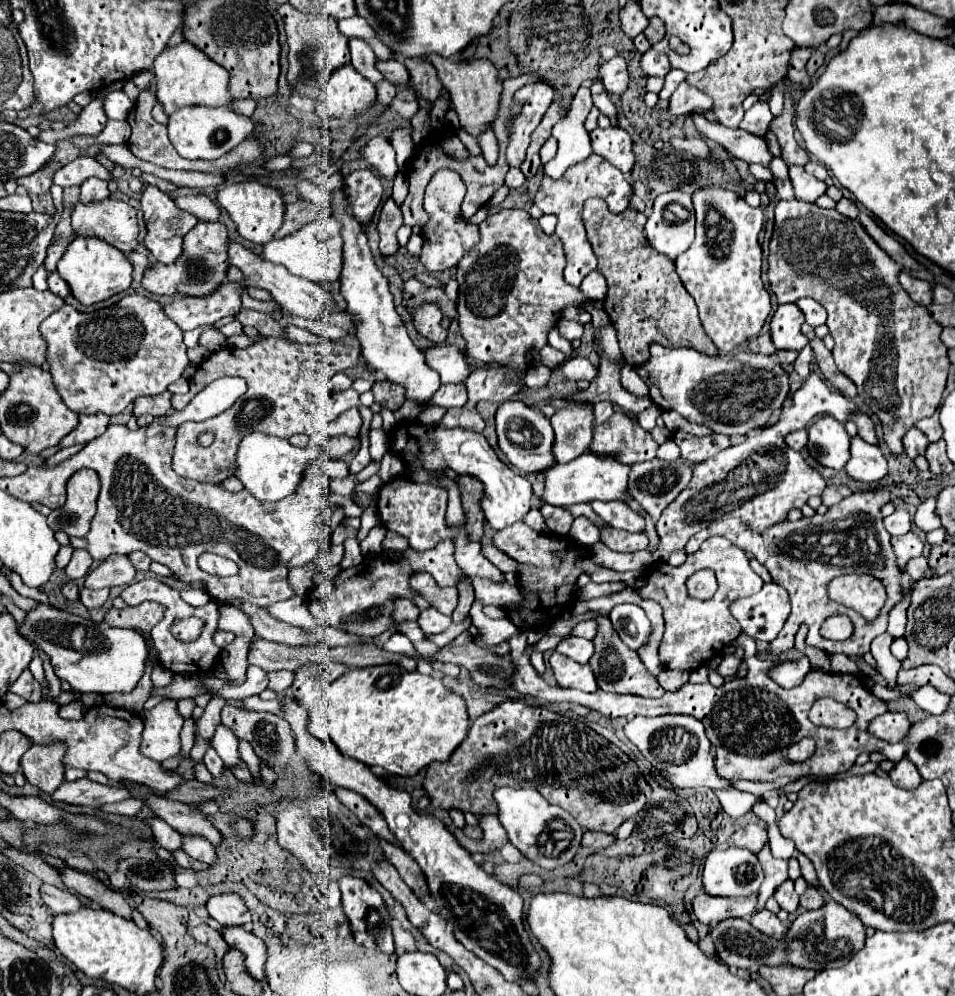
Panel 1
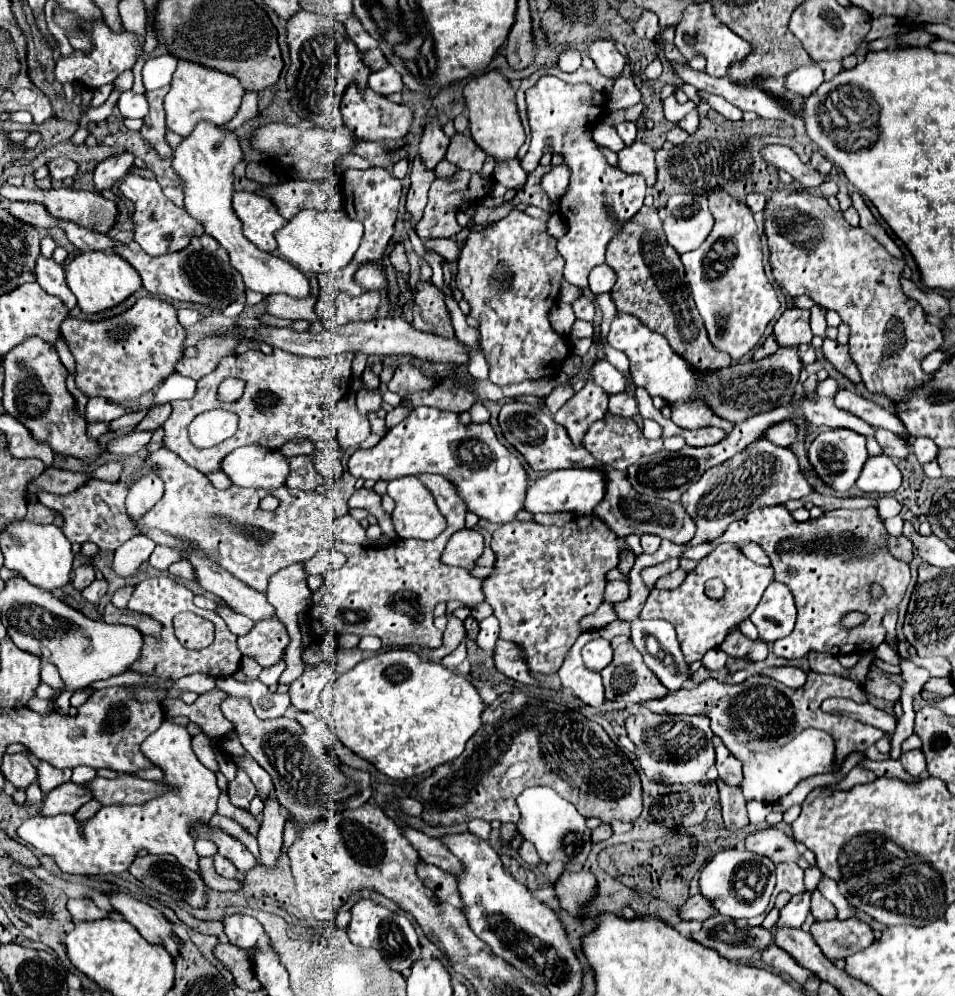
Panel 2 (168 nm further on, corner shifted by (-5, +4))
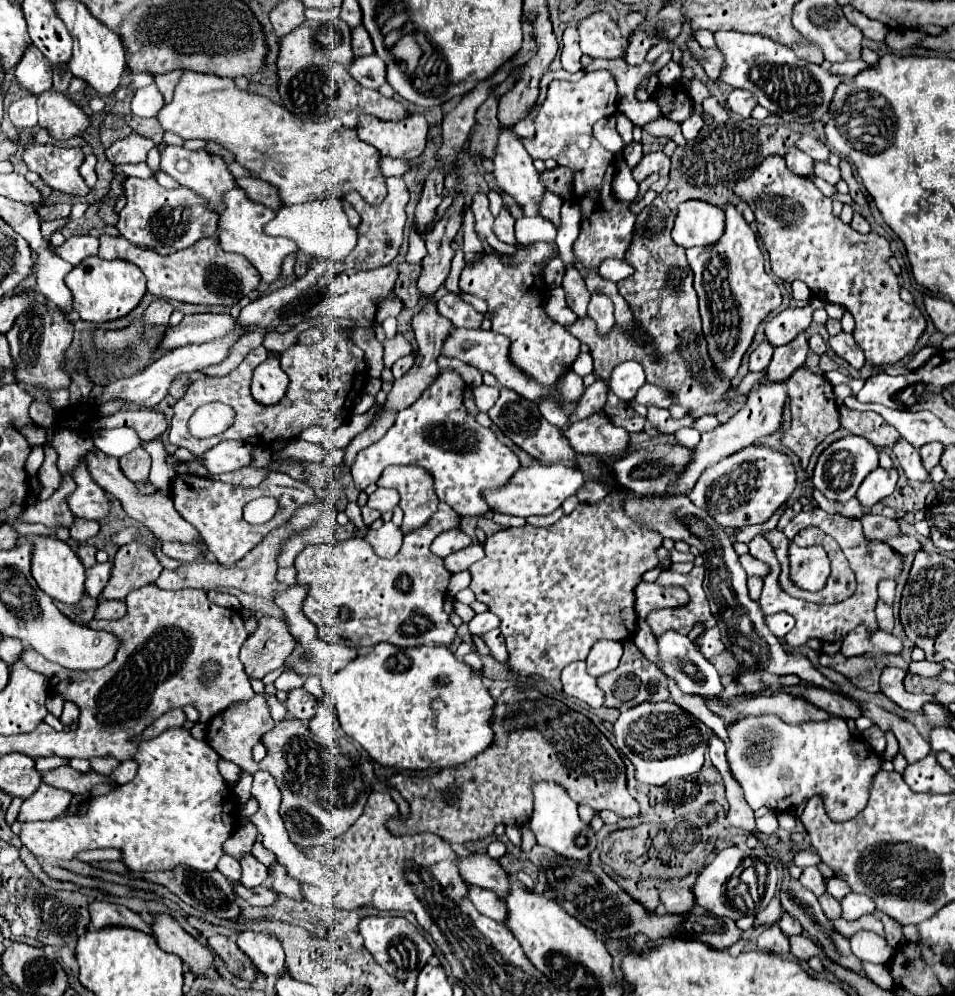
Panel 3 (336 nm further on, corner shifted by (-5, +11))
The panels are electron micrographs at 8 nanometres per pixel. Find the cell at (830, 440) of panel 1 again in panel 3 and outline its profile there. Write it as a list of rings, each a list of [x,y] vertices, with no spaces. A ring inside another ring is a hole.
[[[847,435],[837,441],[833,441],[817,459],[815,471],[813,471],[813,487],[819,489],[827,499],[837,499],[837,501],[847,501],[857,493],[859,483],[867,473],[871,473],[879,465],[879,455],[877,447],[871,445],[867,439],[859,435]]]

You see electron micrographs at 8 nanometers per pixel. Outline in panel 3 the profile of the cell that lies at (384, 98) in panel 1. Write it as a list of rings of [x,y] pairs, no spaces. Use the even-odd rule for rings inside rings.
[[[377,55],[359,57],[351,65],[351,77],[367,89],[379,89],[387,81],[387,65]]]

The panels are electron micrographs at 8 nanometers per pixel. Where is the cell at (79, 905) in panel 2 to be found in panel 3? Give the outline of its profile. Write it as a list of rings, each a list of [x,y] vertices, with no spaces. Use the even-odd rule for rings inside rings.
[[[93,899],[89,903],[89,915],[91,915],[91,923],[95,929],[107,927],[107,925],[123,925],[123,927],[133,927],[133,929],[151,933],[149,925],[143,923],[137,913],[133,913],[131,909],[127,909],[123,905]]]

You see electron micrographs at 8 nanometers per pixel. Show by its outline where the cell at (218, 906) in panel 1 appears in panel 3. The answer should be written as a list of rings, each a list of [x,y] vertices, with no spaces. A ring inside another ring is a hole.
[[[241,931],[237,933],[237,947],[253,961],[253,965],[263,975],[279,975],[285,973],[285,953],[271,933],[259,931]]]

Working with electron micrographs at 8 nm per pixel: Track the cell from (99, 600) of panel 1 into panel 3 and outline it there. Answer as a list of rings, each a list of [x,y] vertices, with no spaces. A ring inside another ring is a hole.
[[[95,563],[91,569],[87,569],[85,591],[91,597],[99,597],[109,581],[109,575],[111,575],[111,563]]]

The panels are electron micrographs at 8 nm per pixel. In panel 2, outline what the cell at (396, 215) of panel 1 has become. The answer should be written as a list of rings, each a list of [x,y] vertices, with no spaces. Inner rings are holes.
[[[395,244],[393,252],[391,252],[391,264],[395,266],[395,270],[405,278],[405,282],[409,282],[409,262],[407,262],[407,256],[405,256],[405,248],[403,244]]]

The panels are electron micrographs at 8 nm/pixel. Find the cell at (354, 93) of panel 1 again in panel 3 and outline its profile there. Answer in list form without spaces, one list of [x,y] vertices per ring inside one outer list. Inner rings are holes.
[[[409,113],[399,121],[385,121],[371,115],[359,115],[357,133],[363,141],[379,149],[381,155],[413,159],[413,149],[415,157],[425,149],[427,121],[421,113]]]

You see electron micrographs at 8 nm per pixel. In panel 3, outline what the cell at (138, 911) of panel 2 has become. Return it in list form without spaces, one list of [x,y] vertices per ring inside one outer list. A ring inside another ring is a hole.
[[[155,913],[151,933],[159,941],[157,945],[163,951],[179,955],[193,973],[203,975],[209,969],[215,969],[209,949],[203,947],[195,937],[191,937],[169,913]]]

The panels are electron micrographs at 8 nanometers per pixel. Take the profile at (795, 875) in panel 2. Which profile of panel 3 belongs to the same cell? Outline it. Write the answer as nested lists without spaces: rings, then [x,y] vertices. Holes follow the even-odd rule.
[[[803,867],[803,873],[799,877],[799,883],[803,887],[807,887],[809,891],[813,891],[815,895],[825,893],[825,883],[823,883],[823,875],[819,873],[817,867]]]

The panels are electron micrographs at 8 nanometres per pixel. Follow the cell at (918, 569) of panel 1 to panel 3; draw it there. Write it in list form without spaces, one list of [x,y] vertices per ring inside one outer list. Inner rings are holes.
[[[865,515],[861,519],[863,525],[863,533],[865,539],[871,543],[881,541],[885,543],[889,537],[895,537],[901,533],[901,527],[897,523],[897,519],[889,519],[889,517],[881,517],[881,515]]]

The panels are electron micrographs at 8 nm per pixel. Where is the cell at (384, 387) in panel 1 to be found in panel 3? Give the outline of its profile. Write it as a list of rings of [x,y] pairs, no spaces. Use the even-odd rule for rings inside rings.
[[[405,355],[399,361],[395,361],[395,365],[391,367],[393,377],[395,379],[401,379],[413,367],[413,363],[415,363],[415,357],[413,355]]]

